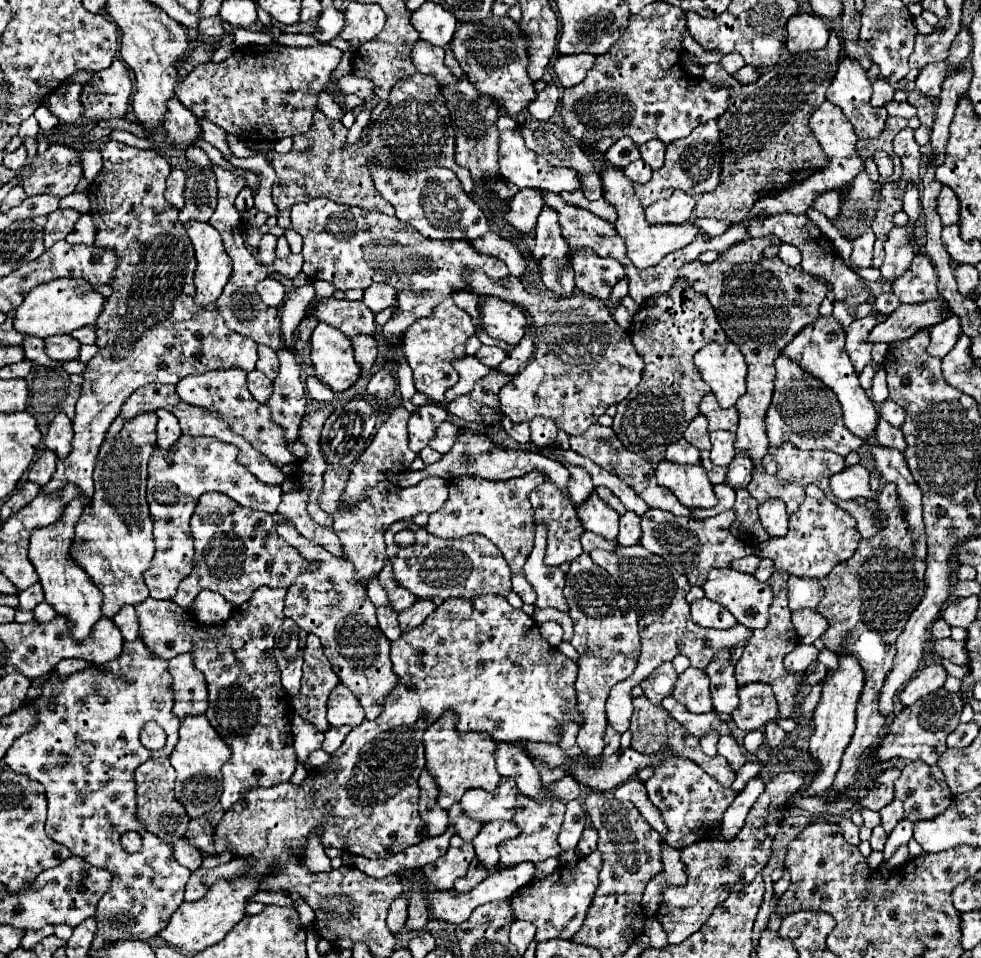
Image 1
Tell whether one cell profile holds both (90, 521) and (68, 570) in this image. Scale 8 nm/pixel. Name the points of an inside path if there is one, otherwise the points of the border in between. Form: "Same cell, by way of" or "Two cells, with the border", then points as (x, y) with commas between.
Two cells, with the border (86, 503), (85, 509), (75, 528), (75, 541), (71, 544), (70, 555), (74, 563), (79, 565), (88, 574), (92, 583), (102, 592), (102, 614)

